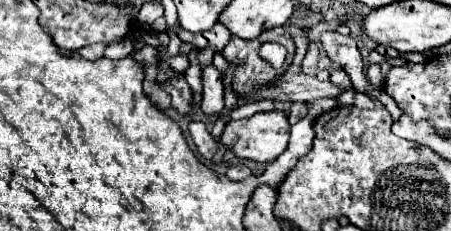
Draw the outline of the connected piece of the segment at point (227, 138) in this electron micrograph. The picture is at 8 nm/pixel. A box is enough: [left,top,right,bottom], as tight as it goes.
[222,110,290,162]

